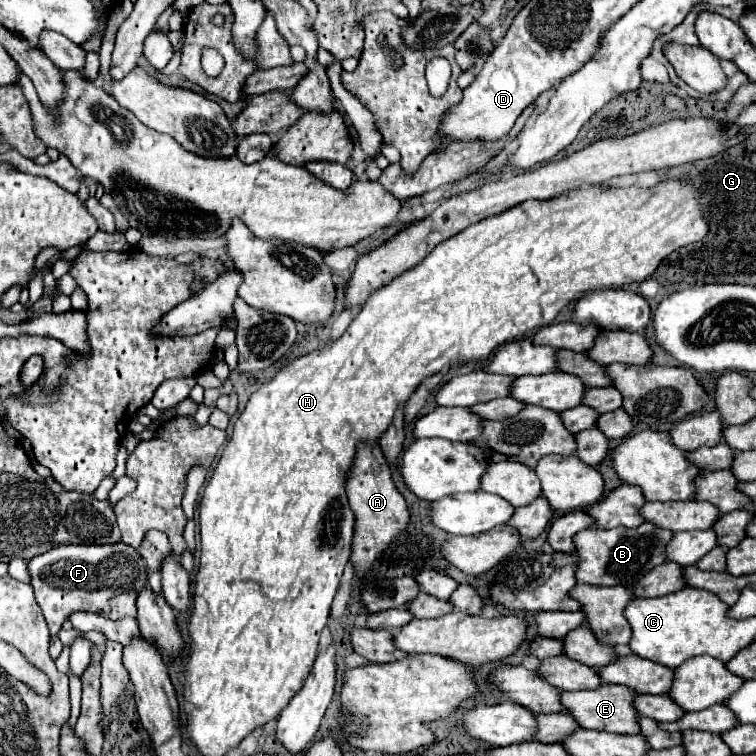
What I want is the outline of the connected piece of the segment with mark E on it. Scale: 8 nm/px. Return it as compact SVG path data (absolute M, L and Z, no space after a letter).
M600 685L598 689L592 689L592 691L562 691L560 703L582 729L636 735L640 733L640 727L638 727L638 713L634 711L634 705L632 705L634 697L636 697L634 691L626 691L626 687Z

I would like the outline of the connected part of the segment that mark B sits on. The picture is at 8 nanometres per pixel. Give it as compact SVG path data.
M642 523L636 529L584 529L578 531L574 535L574 547L576 547L576 555L578 555L578 563L576 563L576 581L578 583L588 583L588 585L624 585L630 587L630 583L636 583L646 571L654 569L656 565L666 561L666 543L670 541L670 533L666 529L654 527L652 523Z

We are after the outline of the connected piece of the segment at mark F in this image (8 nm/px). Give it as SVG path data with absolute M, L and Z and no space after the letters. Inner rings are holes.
M126 543L118 545L60 545L42 555L36 555L28 561L30 585L34 589L36 601L42 607L46 617L50 635L56 635L62 623L76 611L100 613L108 619L118 620L120 617L136 617L134 615L134 595L146 585L146 561L136 553L134 547Z

